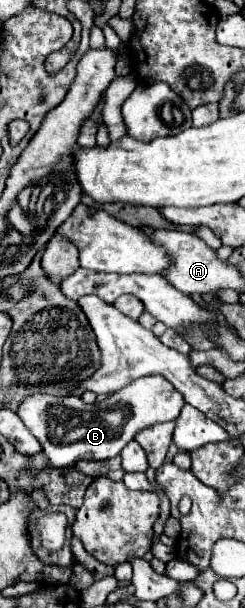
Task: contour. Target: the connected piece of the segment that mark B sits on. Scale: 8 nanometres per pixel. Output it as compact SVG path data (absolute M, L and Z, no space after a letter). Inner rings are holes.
M153 374L137 378L123 390L111 394L107 400L95 404L85 404L77 396L33 394L23 398L17 416L43 444L43 452L47 454L49 464L63 468L79 460L107 460L117 456L139 430L157 422L175 420L183 404L185 400L175 390L175 386L171 386L171 382L167 382L161 374ZM117 418L121 418L121 422L115 422Z

